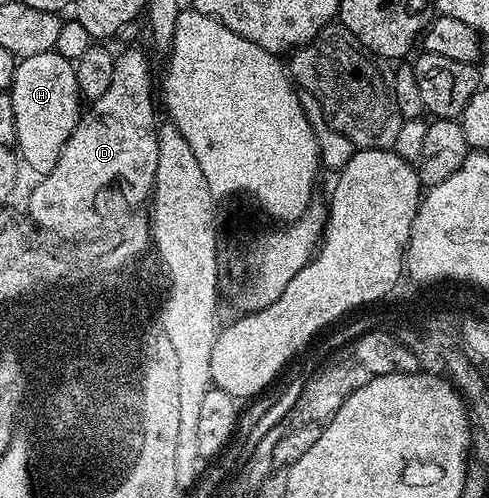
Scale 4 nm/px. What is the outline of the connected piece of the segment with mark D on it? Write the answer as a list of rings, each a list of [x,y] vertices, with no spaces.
[[[129,49],[125,54],[120,54],[115,63],[115,75],[111,75],[111,87],[107,87],[107,91],[103,91],[103,95],[99,95],[99,99],[92,102],[84,110],[83,116],[77,122],[75,131],[67,139],[67,143],[63,147],[63,151],[59,155],[59,163],[55,163],[55,167],[51,167],[49,173],[44,174],[40,178],[41,181],[29,193],[29,213],[33,216],[33,221],[37,225],[42,225],[45,229],[50,229],[53,233],[89,233],[91,229],[91,215],[85,210],[85,205],[89,205],[89,197],[93,197],[93,193],[97,193],[97,189],[101,189],[101,185],[105,185],[105,181],[113,181],[113,177],[125,177],[125,181],[133,181],[133,185],[153,185],[156,179],[156,165],[159,163],[159,139],[157,138],[159,118],[157,119],[157,109],[159,113],[159,105],[153,102],[153,73],[149,70],[149,61],[137,49]]]

